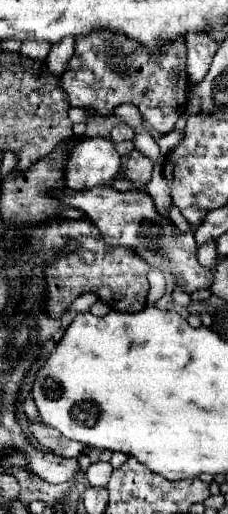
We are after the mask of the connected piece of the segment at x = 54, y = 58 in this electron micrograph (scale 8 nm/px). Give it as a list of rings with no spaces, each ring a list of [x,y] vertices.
[[[65,38],[61,44],[55,44],[47,56],[47,64],[51,68],[51,72],[59,78],[61,74],[65,74],[65,66],[69,64],[69,58],[73,56],[75,50],[75,40],[73,38]]]

